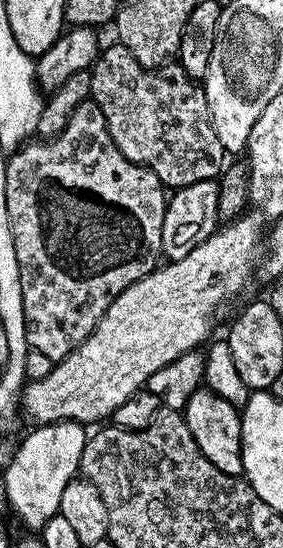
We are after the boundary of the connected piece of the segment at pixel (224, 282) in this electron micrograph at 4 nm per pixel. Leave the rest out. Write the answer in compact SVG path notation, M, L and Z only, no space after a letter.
M243 214L238 220L230 220L218 227L203 243L195 246L195 250L191 250L187 258L162 263L139 282L127 286L127 290L123 290L123 294L119 294L115 302L107 306L93 333L79 347L71 350L67 358L56 361L51 374L24 385L20 411L26 412L33 419L34 425L75 420L92 426L96 420L108 421L119 406L148 385L155 370L163 370L163 366L175 362L175 358L200 349L200 344L204 345L214 335L213 323L225 300L239 295L248 286L253 274L255 276L263 252L263 228L261 232L262 221L256 215L249 215Z

